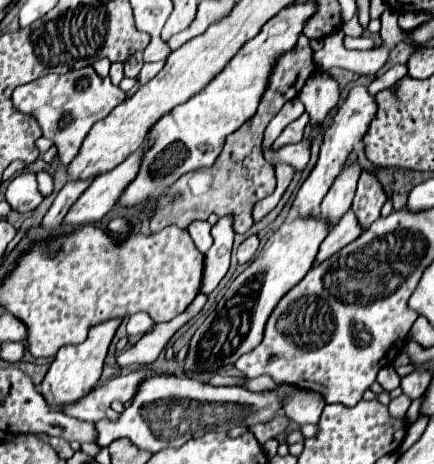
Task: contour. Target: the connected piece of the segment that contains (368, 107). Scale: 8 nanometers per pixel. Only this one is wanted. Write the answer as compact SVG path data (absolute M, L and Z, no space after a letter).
M355 85L347 99L343 101L343 105L339 107L339 111L335 113L335 117L331 119L329 127L325 129L325 135L323 135L323 145L321 145L321 153L319 153L319 161L315 165L315 169L311 171L311 175L307 177L307 181L301 185L295 201L293 201L293 213L299 213L301 217L305 213L313 213L315 207L321 205L325 193L329 191L329 187L333 185L335 177L341 173L351 149L355 143L359 143L363 139L363 135L367 133L373 117L377 113L377 103L375 103L375 97L369 95L367 87L363 85Z

